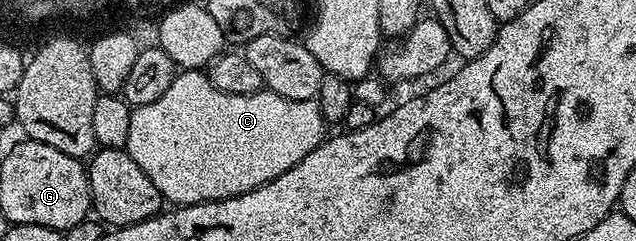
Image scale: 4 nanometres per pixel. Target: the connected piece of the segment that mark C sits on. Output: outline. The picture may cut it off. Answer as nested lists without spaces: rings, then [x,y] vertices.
[[[182,70],[156,102],[133,109],[125,149],[132,162],[148,174],[152,186],[160,190],[163,201],[170,203],[171,200],[174,206],[207,204],[251,192],[280,178],[280,174],[292,170],[296,162],[308,158],[308,154],[322,144],[327,135],[326,128],[328,124],[322,118],[317,99],[286,100],[269,90],[224,94],[224,90],[216,90],[216,86],[212,86],[205,71]]]

